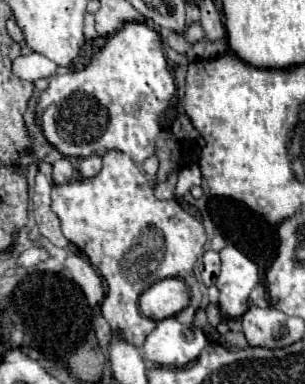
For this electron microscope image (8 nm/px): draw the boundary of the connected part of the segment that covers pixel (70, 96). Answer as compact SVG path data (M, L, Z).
M131 22L125 24L123 30L119 30L119 34L115 32L107 40L105 48L91 58L85 70L51 78L49 88L39 96L37 118L41 118L45 138L65 156L85 158L91 154L101 156L107 150L121 150L123 154L131 156L133 162L141 164L155 152L159 116L167 110L169 100L175 96L175 92L177 92L175 78L167 64L159 32L149 28L147 24Z

